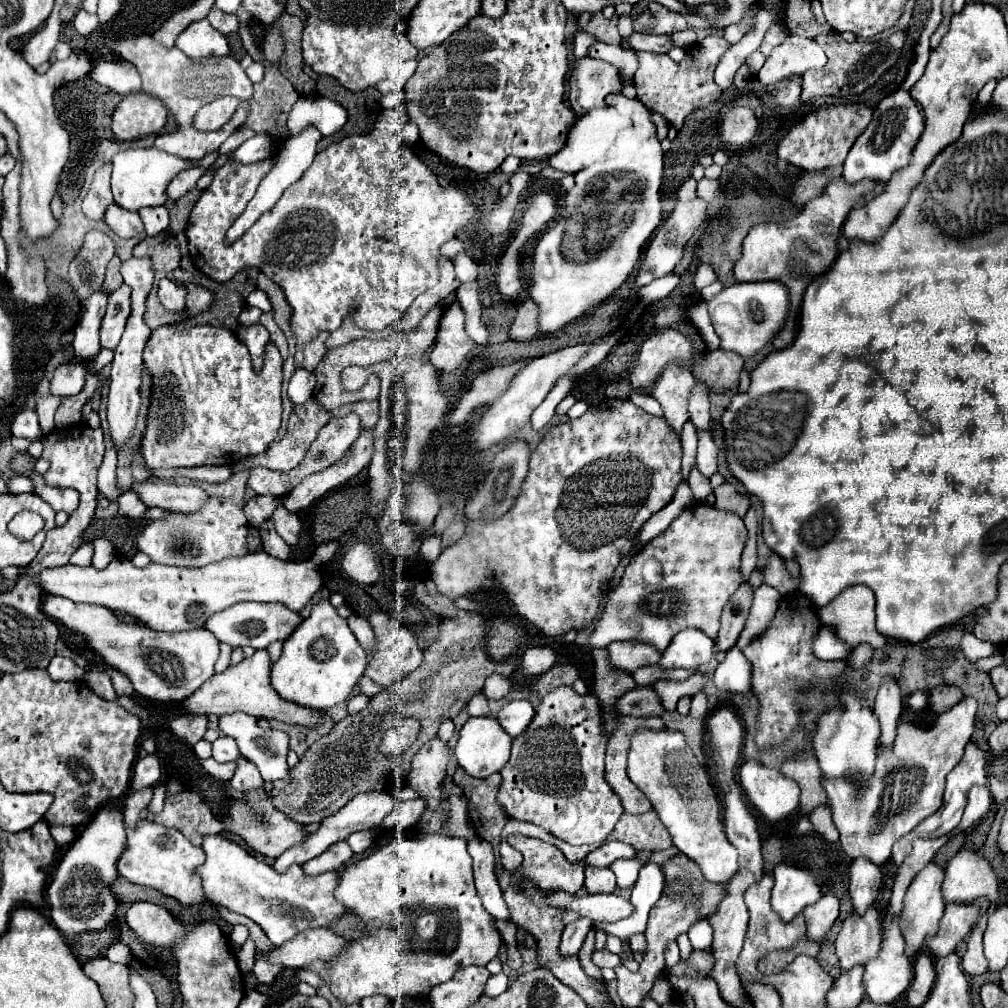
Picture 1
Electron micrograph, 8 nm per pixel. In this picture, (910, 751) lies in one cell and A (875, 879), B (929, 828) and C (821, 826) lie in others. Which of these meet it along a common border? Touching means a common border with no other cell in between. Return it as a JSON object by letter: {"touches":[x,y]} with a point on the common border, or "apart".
{"A":{"touches":[867,859]},"B":{"touches":[938,808]},"C":{"touches":[834,822]}}

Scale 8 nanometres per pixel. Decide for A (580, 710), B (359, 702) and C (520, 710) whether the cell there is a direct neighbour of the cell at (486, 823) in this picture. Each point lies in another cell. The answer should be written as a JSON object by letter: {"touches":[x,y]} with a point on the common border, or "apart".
{"A":{"touches":[498,800]},"B":"apart","C":"apart"}

